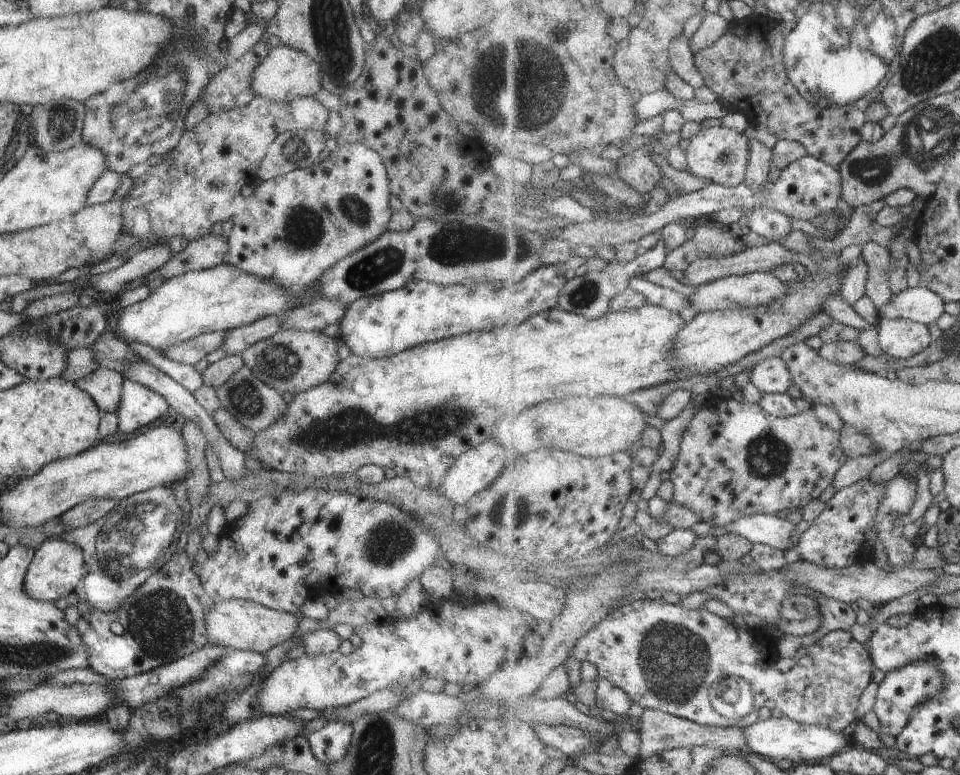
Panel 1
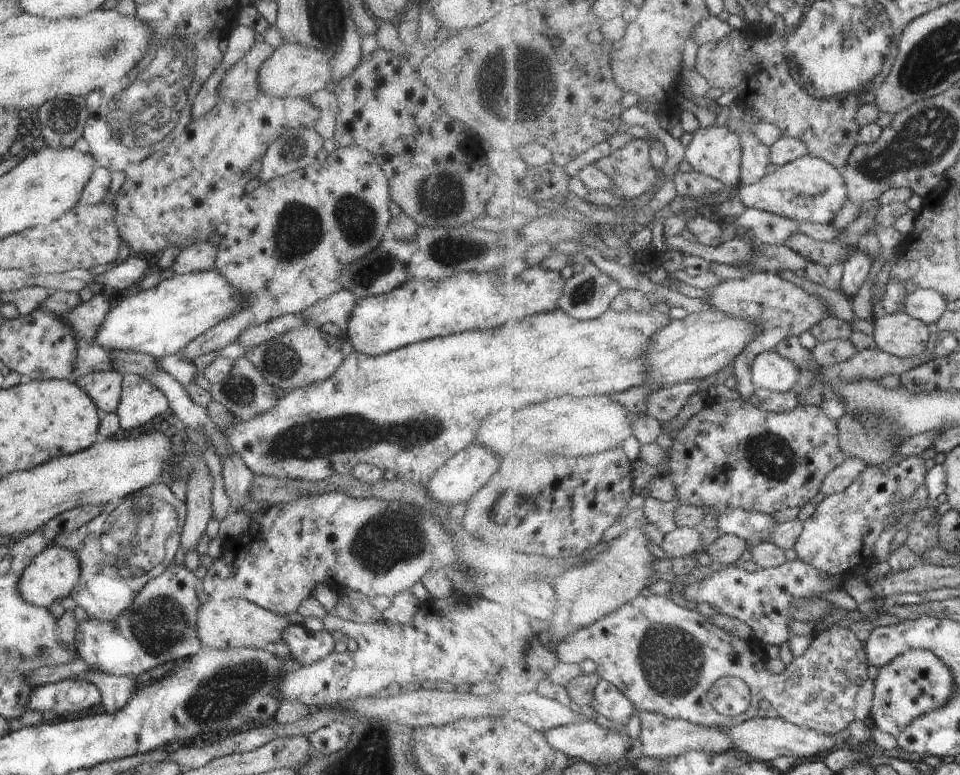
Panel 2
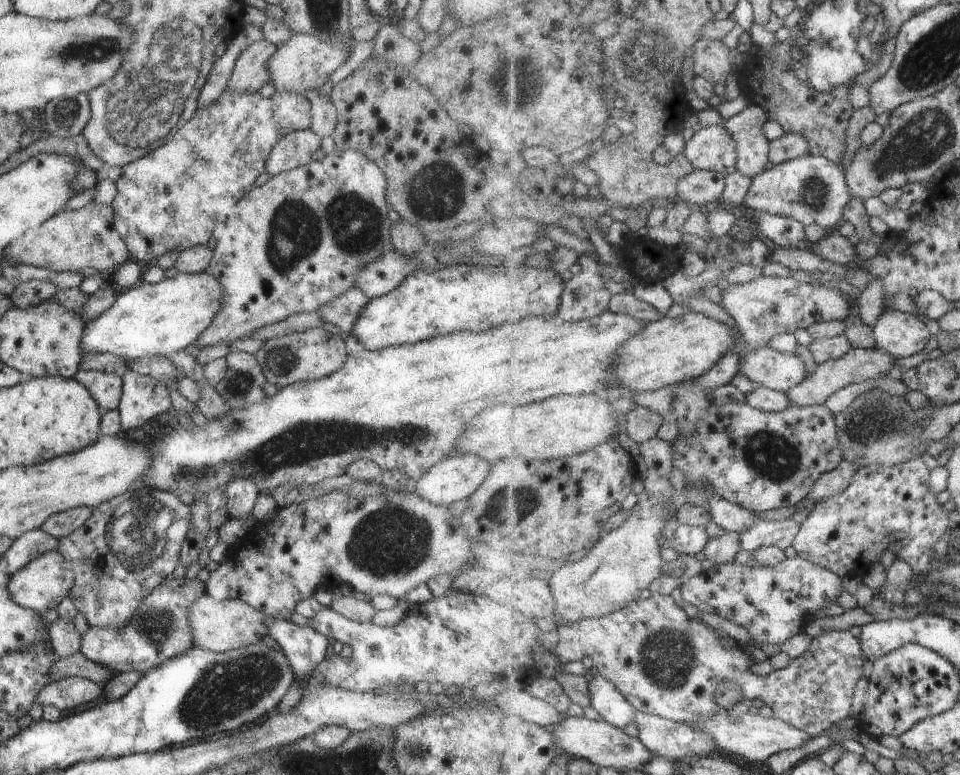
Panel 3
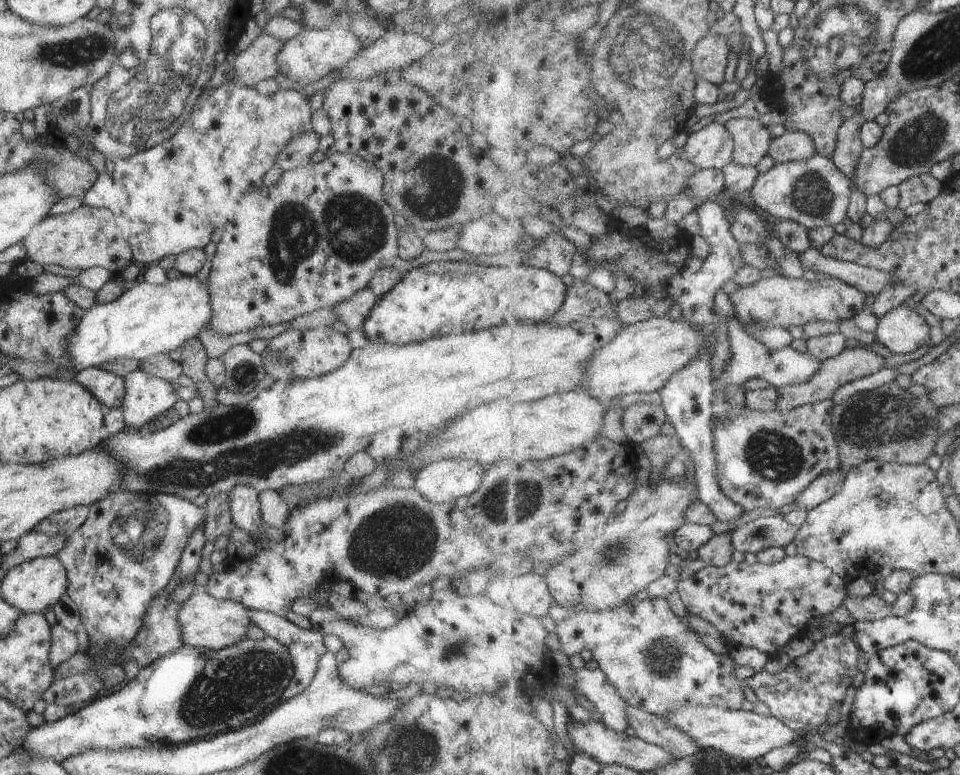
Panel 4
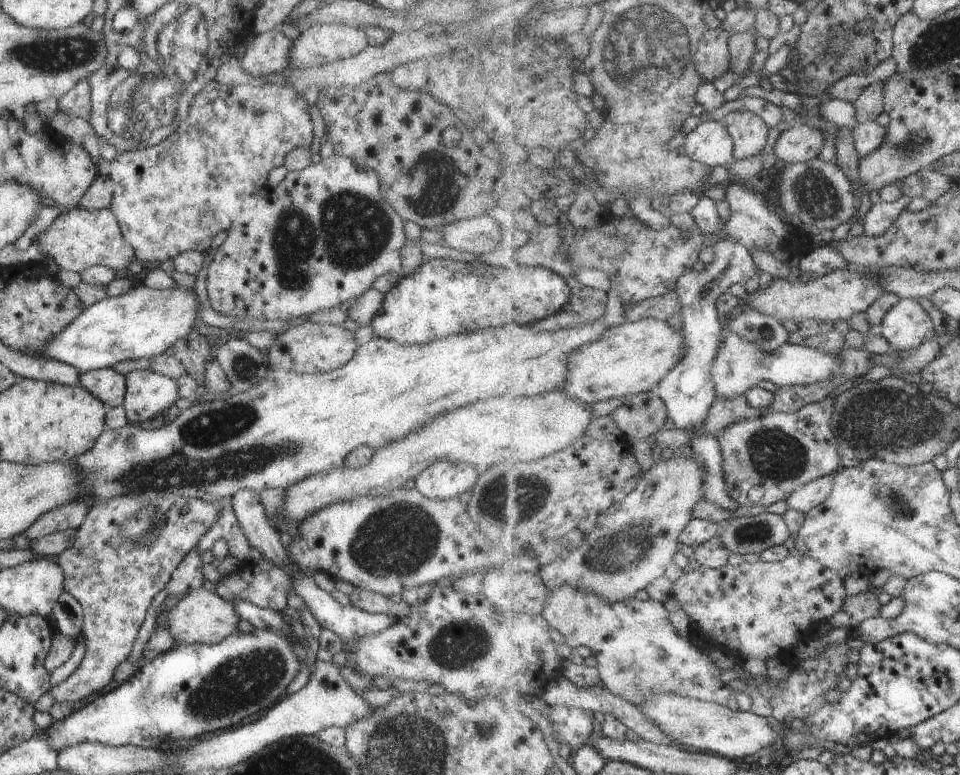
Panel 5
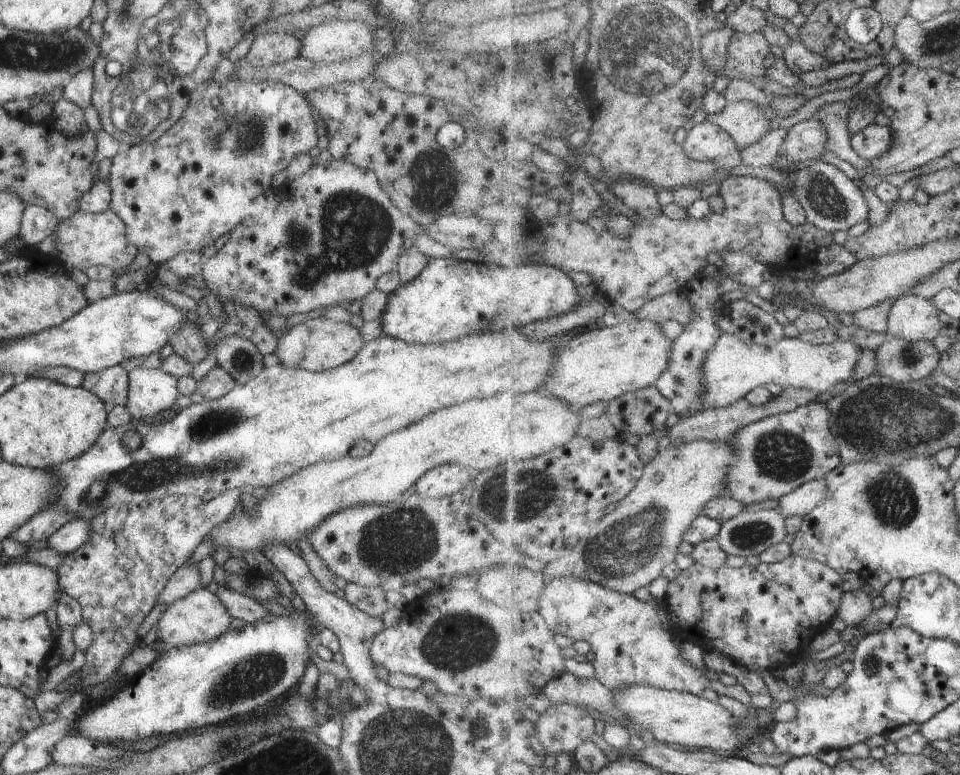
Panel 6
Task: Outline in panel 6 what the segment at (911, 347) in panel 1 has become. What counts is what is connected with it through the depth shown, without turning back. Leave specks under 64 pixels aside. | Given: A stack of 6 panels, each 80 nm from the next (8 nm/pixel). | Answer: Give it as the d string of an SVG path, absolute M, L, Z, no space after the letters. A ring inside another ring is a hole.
M911 294L903 295L897 298L891 307L885 333L912 343L918 340L934 341L941 330L938 311L929 299Z

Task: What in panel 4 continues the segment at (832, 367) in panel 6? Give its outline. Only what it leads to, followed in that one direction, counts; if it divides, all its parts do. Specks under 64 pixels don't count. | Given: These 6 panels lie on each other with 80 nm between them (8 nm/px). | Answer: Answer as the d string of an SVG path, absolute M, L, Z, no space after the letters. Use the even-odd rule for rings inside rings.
M731 316L728 325L733 358L726 373L719 378L718 387L741 387L747 380L761 378L761 380L768 382L771 387L775 387L781 392L791 385L811 380L823 366L823 362L813 357L809 352L798 352L791 347L778 351L769 350L762 342L749 336L745 329L742 329L742 324L737 316Z

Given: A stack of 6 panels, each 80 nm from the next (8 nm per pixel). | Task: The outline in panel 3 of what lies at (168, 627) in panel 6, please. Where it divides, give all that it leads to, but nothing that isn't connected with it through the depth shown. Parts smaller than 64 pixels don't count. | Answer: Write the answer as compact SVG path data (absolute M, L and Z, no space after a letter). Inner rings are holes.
M205 594L201 595L198 599L195 599L195 602L193 602L188 610L188 625L192 636L192 646L209 649L216 653L236 649L237 647L244 647L245 645L252 645L253 643L261 643L260 638L268 635L267 620L268 616L266 614L249 606L242 600L221 599L218 601Z

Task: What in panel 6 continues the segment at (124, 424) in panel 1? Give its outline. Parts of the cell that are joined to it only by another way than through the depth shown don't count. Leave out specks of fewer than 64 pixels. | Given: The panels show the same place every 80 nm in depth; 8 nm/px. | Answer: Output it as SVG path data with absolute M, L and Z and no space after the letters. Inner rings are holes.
M132 368L127 372L128 387L126 390L126 409L131 418L142 421L169 408L178 396L176 387L177 379L170 374L161 372L159 369Z

